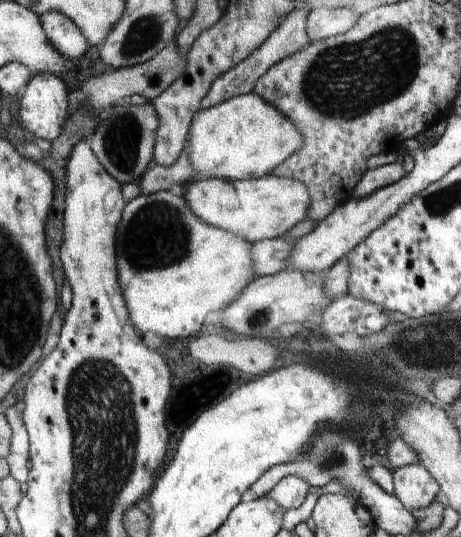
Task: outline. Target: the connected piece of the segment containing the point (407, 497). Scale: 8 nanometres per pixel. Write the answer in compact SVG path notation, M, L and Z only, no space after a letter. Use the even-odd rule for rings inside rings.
M421 464L405 465L393 470L392 492L407 510L428 507L437 500L440 486Z

